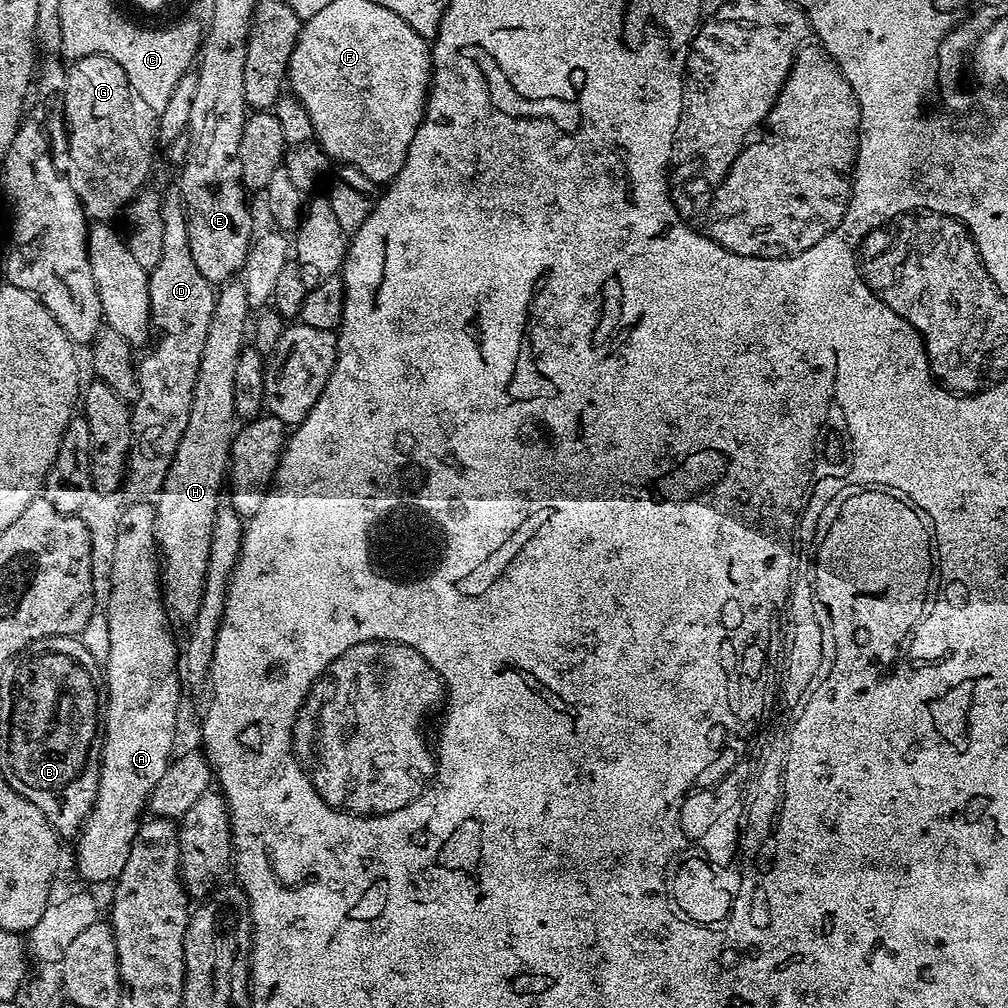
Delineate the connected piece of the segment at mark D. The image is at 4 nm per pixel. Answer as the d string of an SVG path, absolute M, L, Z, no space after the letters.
M165 191L162 207L162 258L158 266L151 269L148 278L151 327L155 331L157 328L160 333L157 336L155 333L154 343L147 349L149 352L141 360L139 357L138 391L130 408L133 442L128 455L126 492L128 488L132 498L148 498L159 492L170 470L170 462L178 450L178 442L182 442L186 422L190 422L196 375L216 305L217 289L204 277L202 270L194 266L194 258L190 254L188 218L184 215L181 193Z

